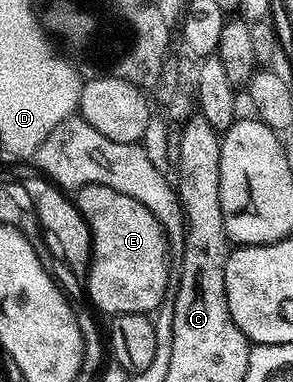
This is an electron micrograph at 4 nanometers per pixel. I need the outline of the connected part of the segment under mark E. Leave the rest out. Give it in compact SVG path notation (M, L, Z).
M100 184L83 185L74 193L73 201L91 231L91 265L85 285L92 302L106 314L154 313L169 295L167 233L159 220L137 198Z

